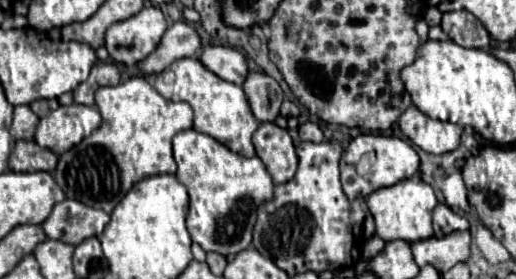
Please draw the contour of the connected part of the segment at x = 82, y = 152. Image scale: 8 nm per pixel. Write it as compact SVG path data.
M131 77L115 87L99 87L95 93L95 103L103 117L101 127L59 157L53 177L69 199L77 199L89 207L111 213L115 205L125 197L125 193L129 193L129 189L143 177L175 173L177 165L173 159L171 139L179 131L193 127L193 109L185 101L169 101L161 97L143 77Z

